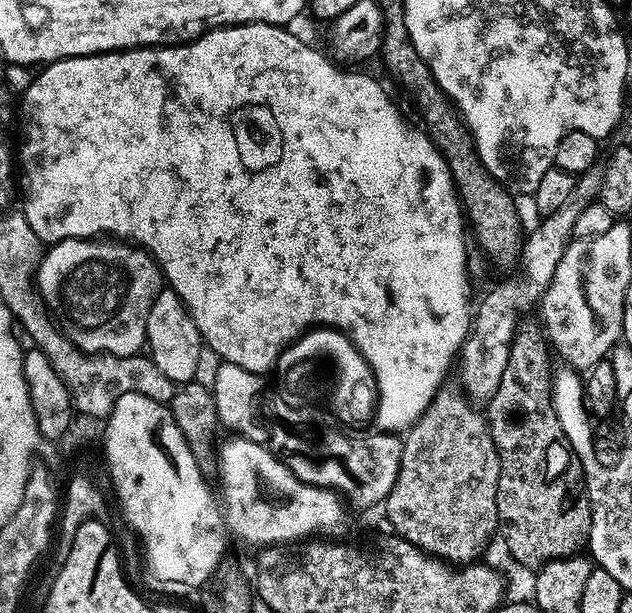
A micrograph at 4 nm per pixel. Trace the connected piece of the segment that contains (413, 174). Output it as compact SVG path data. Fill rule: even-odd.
M245 22L243 26L224 26L220 30L209 30L206 34L194 38L190 42L181 42L179 46L138 46L134 50L115 50L112 54L89 54L83 58L62 58L59 62L51 62L37 71L34 83L21 95L22 110L26 113L26 139L22 142L22 151L16 154L16 166L20 171L21 213L26 215L28 224L32 224L32 232L43 244L63 242L69 238L98 238L109 236L114 240L125 240L148 251L159 270L165 285L178 295L178 300L186 305L186 311L192 316L194 327L202 333L203 343L212 352L219 355L222 362L231 362L240 368L248 368L248 372L259 376L273 371L279 358L291 343L301 338L311 328L329 327L341 331L350 338L351 343L359 350L364 360L371 366L378 385L378 404L376 411L377 429L382 432L405 432L420 420L420 416L428 408L434 394L447 381L446 373L451 373L456 359L462 349L466 335L470 332L472 321L472 302L470 306L470 285L472 279L466 268L468 249L468 226L464 221L464 211L454 185L454 178L442 159L442 154L421 129L409 130L396 103L390 94L370 74L353 74L350 70L341 70L337 61L329 62L320 51L306 42L301 42L286 26L269 26L266 22Z

